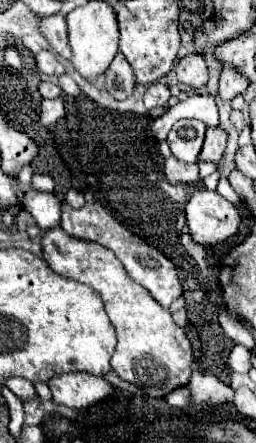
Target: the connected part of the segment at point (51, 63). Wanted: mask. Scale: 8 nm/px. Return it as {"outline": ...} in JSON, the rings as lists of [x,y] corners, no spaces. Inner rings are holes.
{"outline":[[[42,50],[36,54],[36,62],[38,62],[38,68],[48,74],[48,76],[58,76],[64,72],[64,66],[58,62],[56,54],[50,52],[50,50]]]}

